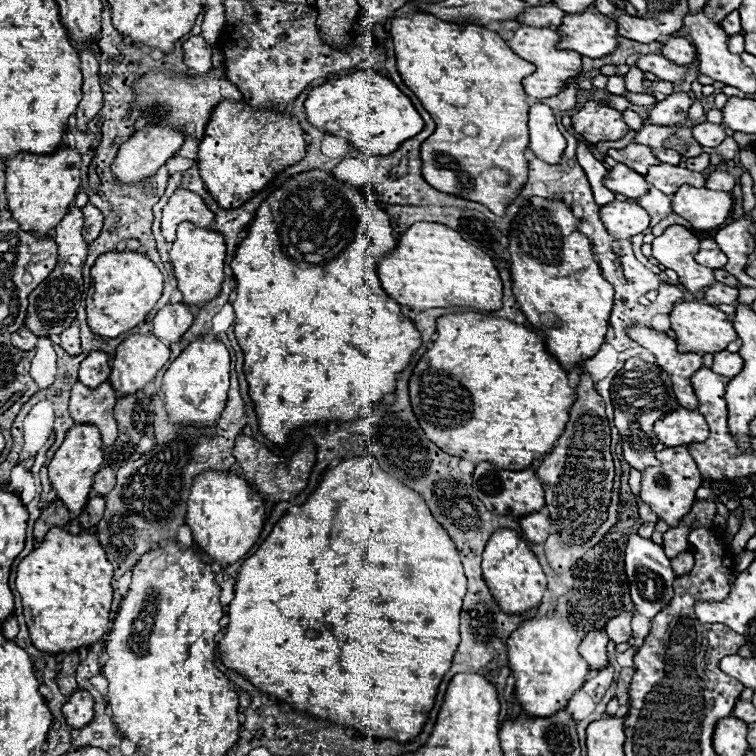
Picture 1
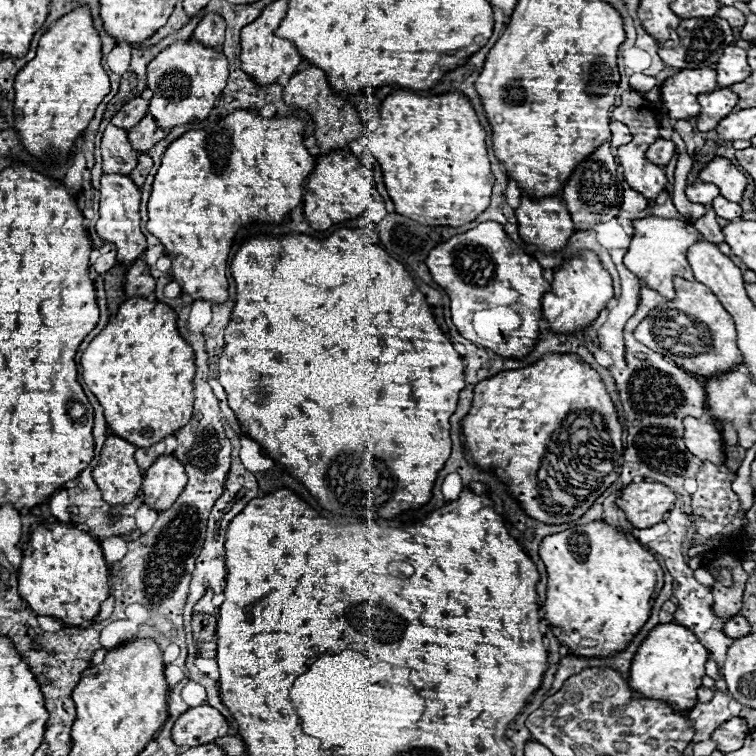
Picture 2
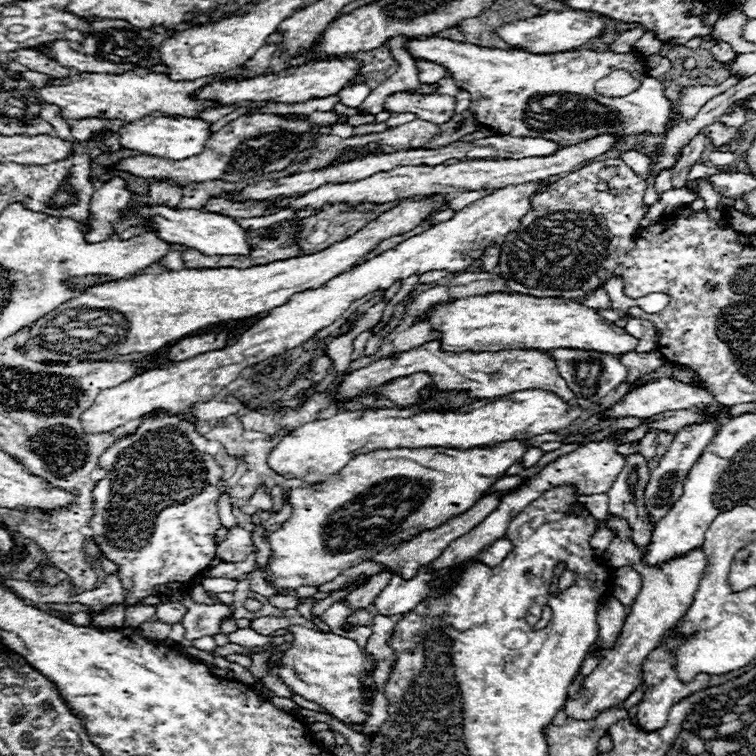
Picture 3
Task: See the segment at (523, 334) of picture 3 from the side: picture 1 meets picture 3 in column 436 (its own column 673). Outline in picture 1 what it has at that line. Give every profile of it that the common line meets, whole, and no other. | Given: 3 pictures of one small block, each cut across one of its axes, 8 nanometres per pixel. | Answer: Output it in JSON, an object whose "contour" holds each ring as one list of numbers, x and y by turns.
{"contour":[[680,302,670,312,672,330,676,334,676,346,680,352,696,352,696,354,714,354,722,352,730,342,734,342,736,330,728,314,718,310,716,306,702,304,702,302]]}

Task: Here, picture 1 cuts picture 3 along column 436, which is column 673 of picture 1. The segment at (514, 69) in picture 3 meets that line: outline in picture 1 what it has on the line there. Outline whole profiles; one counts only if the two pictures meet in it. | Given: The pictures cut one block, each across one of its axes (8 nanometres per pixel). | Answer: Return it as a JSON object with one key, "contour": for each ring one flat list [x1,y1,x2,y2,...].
{"contour":[[670,38,662,46,662,56,678,66,690,66,690,62,696,58,696,50,686,38]]}

